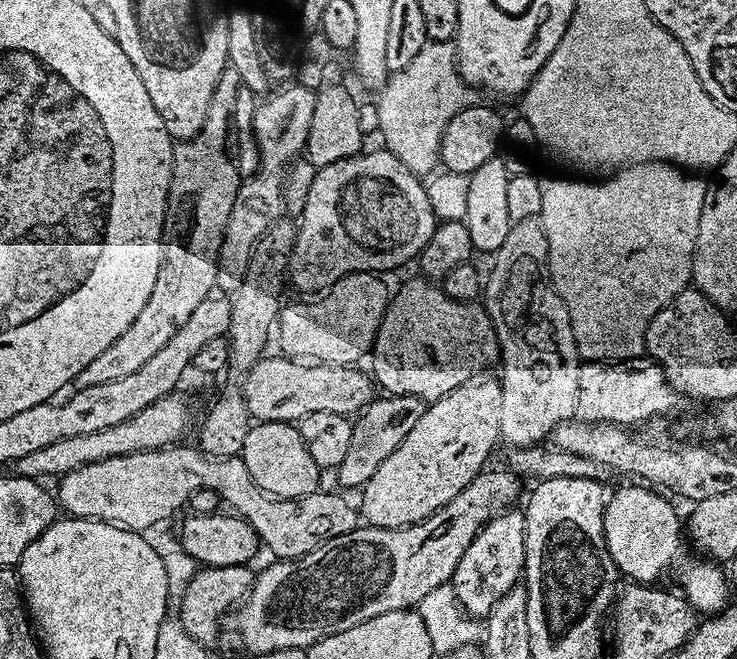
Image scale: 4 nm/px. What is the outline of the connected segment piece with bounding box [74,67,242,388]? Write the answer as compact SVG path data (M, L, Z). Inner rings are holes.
M225 67L214 86L214 94L210 98L210 110L206 110L206 122L202 122L202 130L193 140L181 140L172 149L172 181L168 183L168 201L164 207L164 235L160 254L160 269L154 282L154 290L150 290L150 298L142 310L138 310L138 318L126 326L126 330L90 366L86 366L77 374L74 384L76 388L99 386L102 382L114 382L118 378L126 378L126 374L134 374L134 370L142 367L146 361L190 319L190 314L203 300L209 299L216 288L216 260L220 256L220 247L224 237L224 227L228 221L230 210L234 206L234 198L242 183L242 176L236 173L232 160L228 157L228 119L232 116L232 107L236 104L236 95L242 92L238 74L233 68Z

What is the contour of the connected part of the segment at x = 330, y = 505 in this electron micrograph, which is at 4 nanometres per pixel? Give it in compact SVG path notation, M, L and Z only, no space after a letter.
M173 446L160 449L150 449L148 452L130 453L125 456L108 457L104 461L90 462L89 465L84 465L81 468L74 469L72 472L68 472L59 477L60 482L60 496L58 492L58 504L61 509L64 508L69 517L77 520L100 520L103 524L113 524L119 528L125 528L127 532L138 532L141 534L147 533L147 528L152 528L155 524L163 522L167 516L172 516L181 507L182 509L187 505L188 499L194 495L198 490L214 490L214 494L218 494L218 498L225 504L229 504L231 511L235 515L239 516L241 520L245 520L249 526L256 532L257 541L261 545L264 544L273 553L273 557L281 560L296 560L300 556L310 554L318 546L322 546L328 540L338 538L342 534L350 534L356 527L358 527L358 512L355 507L352 508L347 504L346 501L340 497L340 494L336 492L322 492L314 491L309 496L302 496L299 500L282 500L275 496L268 495L267 492L263 492L258 485L254 482L254 478L250 478L250 470L246 470L246 462L244 461L243 455L239 456L207 456L205 452L201 452L199 447L192 446L192 448L182 448L183 446Z

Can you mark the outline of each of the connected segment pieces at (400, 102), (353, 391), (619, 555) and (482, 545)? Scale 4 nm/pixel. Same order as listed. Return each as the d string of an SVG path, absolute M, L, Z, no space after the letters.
M433 40L414 54L410 66L391 73L388 83L379 93L379 135L384 136L387 151L417 174L425 174L437 167L440 158L440 139L454 114L465 107L466 85L456 66L456 54L451 43Z
M275 355L259 360L244 380L244 401L248 415L257 421L298 422L306 414L315 412L333 412L351 417L363 412L374 399L373 377L367 371L359 372L359 367L301 362L296 358Z
M636 486L640 488L620 488L616 493L611 493L610 499L604 505L604 544L608 547L608 557L616 564L617 570L621 572L627 579L632 582L639 582L641 584L651 585L676 559L680 556L680 532L682 536L682 520L676 517L676 512L672 509L672 504L668 500L663 500L659 491L653 490L648 486Z
M509 510L495 516L481 528L480 533L466 546L466 554L458 562L451 578L452 589L460 607L472 618L487 618L497 602L517 587L524 575L524 539L526 526L520 510Z

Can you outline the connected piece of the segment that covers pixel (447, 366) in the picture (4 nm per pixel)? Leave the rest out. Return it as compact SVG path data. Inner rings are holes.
M424 278L415 279L397 296L395 293L391 297L370 353L370 361L372 360L370 372L375 383L379 387L380 384L384 387L385 393L394 396L416 396L419 400L431 402L442 398L459 384L465 383L477 370L487 369L484 368L487 364L495 365L498 360L498 345L496 331L492 328L492 319L483 307L472 302L452 300L445 296L435 283Z

